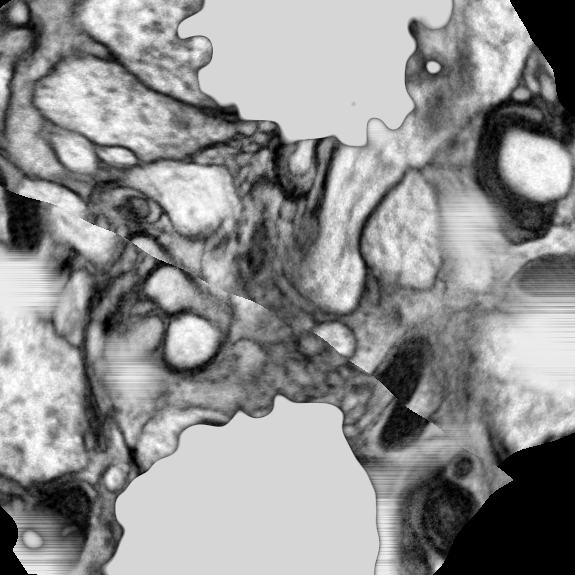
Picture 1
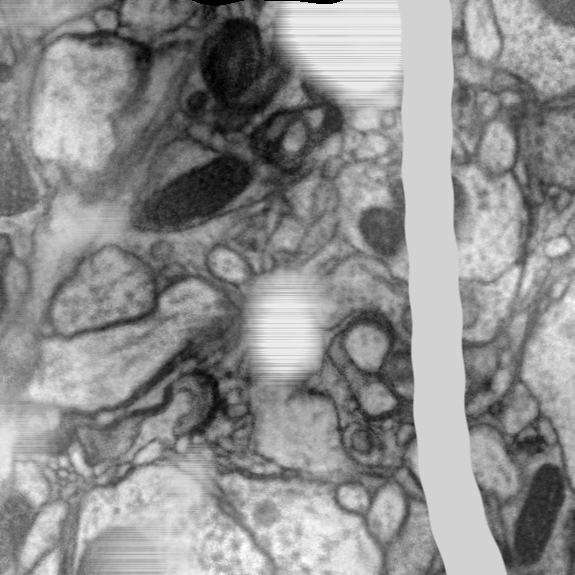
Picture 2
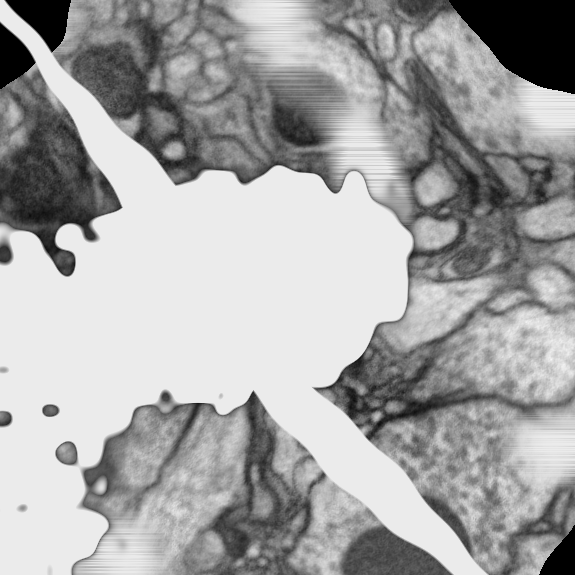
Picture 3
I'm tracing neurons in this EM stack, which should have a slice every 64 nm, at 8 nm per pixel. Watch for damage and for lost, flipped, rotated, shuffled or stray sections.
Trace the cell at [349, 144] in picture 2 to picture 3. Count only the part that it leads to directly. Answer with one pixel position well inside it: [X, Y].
[200, 90]

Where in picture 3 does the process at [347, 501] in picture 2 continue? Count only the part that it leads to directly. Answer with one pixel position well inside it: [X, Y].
[504, 300]

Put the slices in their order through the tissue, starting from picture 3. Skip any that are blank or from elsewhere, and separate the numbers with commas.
3, 1, 2

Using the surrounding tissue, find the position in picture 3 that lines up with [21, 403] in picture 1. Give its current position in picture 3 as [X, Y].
[491, 89]

